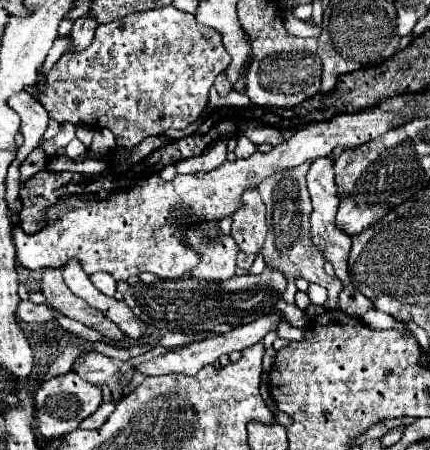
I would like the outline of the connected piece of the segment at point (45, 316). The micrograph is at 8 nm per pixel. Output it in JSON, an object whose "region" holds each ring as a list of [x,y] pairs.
{"region":[[[20,300],[16,308],[18,322],[54,322],[52,310],[40,304],[32,304],[30,300]]]}

